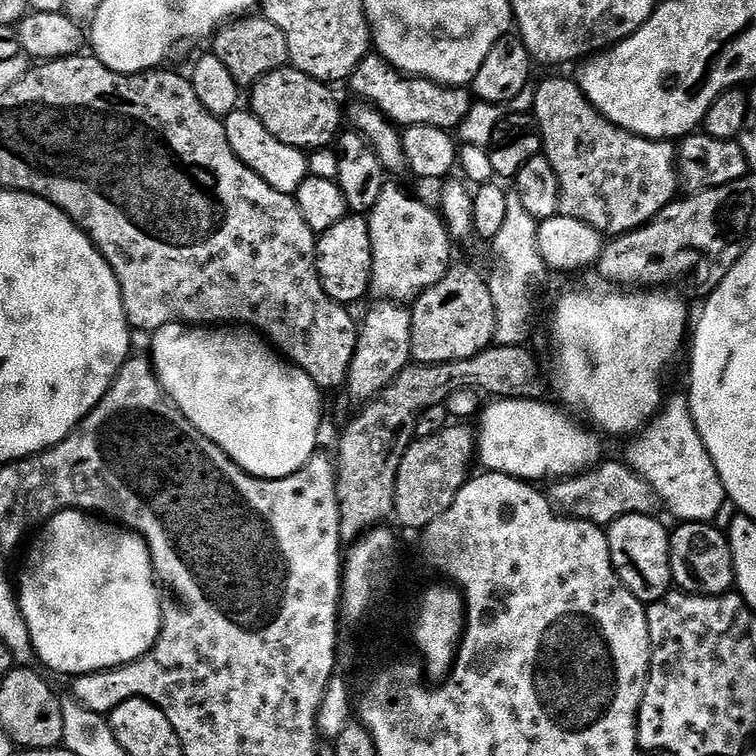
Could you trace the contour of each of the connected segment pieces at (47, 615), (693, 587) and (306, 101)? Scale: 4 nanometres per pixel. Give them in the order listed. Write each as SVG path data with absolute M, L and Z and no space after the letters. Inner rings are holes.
M67 508L65 512L56 512L49 520L45 520L39 531L35 533L34 539L27 545L27 548L28 557L25 558L24 569L20 572L18 603L20 613L24 616L26 626L30 630L35 659L37 661L40 659L50 671L61 672L62 675L68 676L67 678L87 676L89 672L107 672L109 668L120 668L123 664L134 662L139 656L145 656L155 646L156 640L160 637L161 593L158 591L157 577L152 571L152 553L149 552L148 544L145 543L143 537L95 514Z
M677 523L671 529L670 570L672 583L681 592L690 596L726 596L733 591L736 583L734 558L730 554L728 537L715 527L715 523L685 524Z
M285 66L252 85L250 111L270 134L274 134L274 138L278 138L278 142L286 142L286 146L305 150L327 148L342 131L340 104L332 92L335 91L329 85L302 74L297 68Z

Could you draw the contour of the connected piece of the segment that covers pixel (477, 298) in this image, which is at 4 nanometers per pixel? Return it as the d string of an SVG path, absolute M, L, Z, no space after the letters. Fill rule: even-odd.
M453 263L442 282L434 282L430 290L414 301L411 310L410 346L412 360L417 364L458 362L493 347L495 308L490 286L487 279L468 264Z

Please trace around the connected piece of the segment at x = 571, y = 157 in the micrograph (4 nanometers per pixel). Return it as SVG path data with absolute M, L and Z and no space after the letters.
M552 76L542 81L532 104L544 143L542 155L558 174L561 216L578 218L604 237L615 238L641 228L677 199L677 145L673 141L647 140L610 123L585 98L575 79Z

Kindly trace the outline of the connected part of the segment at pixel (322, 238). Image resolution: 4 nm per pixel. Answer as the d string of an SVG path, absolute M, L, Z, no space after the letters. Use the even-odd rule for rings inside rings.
M350 214L330 230L319 233L316 242L316 269L322 290L326 290L334 302L353 306L364 295L369 295L372 287L372 247L370 226L363 215Z

